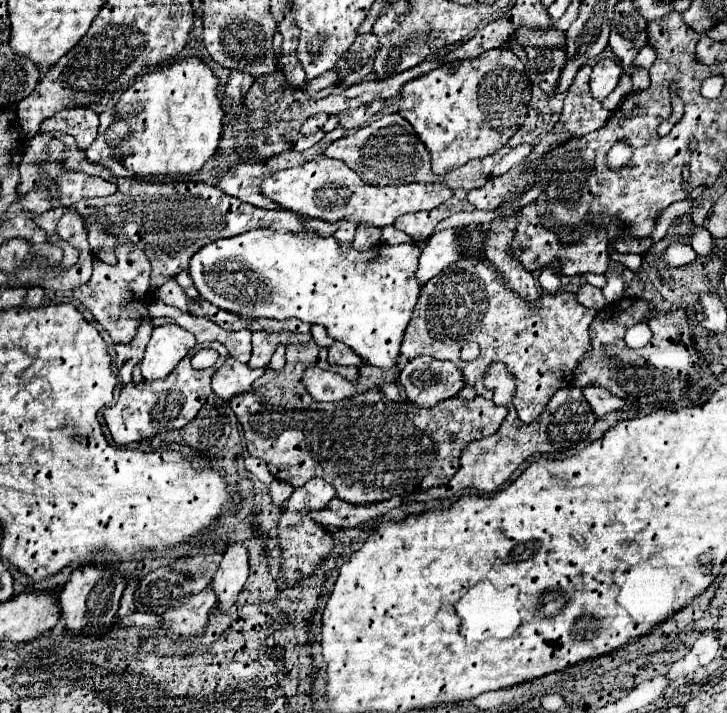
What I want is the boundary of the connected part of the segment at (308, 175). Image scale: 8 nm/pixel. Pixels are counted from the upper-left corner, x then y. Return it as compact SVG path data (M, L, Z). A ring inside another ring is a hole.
M318 154L314 160L304 162L302 166L290 168L290 170L282 170L276 172L272 176L268 176L262 186L260 186L262 194L266 198L270 198L274 204L278 204L282 210L290 210L290 212L298 212L310 218L320 218L326 222L338 222L342 218L348 218L356 224L374 224L374 226L388 226L392 224L396 218L410 214L410 212L420 212L420 210L432 210L436 206L440 206L442 202L446 202L452 196L452 190L448 186L428 186L428 184L404 184L404 186L370 186L366 182L360 180L358 174L354 174L344 162L328 158L324 154Z

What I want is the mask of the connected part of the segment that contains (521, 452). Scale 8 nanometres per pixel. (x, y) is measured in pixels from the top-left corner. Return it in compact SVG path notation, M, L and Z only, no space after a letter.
M492 362L492 366L488 366L488 370L484 372L484 386L494 390L494 402L498 406L508 408L508 416L504 418L500 430L488 438L470 442L464 448L464 454L460 456L460 468L454 474L454 478L440 488L432 488L426 492L420 492L416 496L408 496L406 504L410 502L430 502L430 500L442 500L442 498L450 498L456 496L458 492L466 490L466 488L476 488L480 492L494 492L498 490L508 476L530 456L534 454L558 454L558 452L572 452L580 446L586 444L588 434L596 422L592 408L588 406L586 398L582 396L582 390L570 386L570 388L562 388L558 390L552 400L548 402L546 410L538 416L538 420L534 420L532 424L524 424L514 406L512 406L512 398L516 392L516 380L508 374L508 368L502 362Z

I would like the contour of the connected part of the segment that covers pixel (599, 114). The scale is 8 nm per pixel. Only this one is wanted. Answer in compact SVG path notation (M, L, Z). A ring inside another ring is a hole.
M582 66L578 70L578 74L574 76L572 86L566 92L564 98L564 110L562 116L556 124L556 128L544 138L544 142L536 144L534 150L530 152L530 160L536 160L538 156L544 154L544 150L548 150L548 146L556 146L558 142L570 138L570 136L584 136L592 130L598 130L610 116L610 110L604 110L600 100L592 98L590 94L590 66Z

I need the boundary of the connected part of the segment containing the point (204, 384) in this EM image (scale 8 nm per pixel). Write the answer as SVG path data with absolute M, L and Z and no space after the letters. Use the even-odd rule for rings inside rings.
M204 342L204 344L198 344L192 352L188 352L180 360L180 364L172 370L172 374L168 374L166 380L140 382L138 386L126 384L120 392L118 402L104 410L104 420L108 424L110 434L114 434L114 440L116 440L116 434L122 434L122 446L126 446L130 442L138 442L138 440L146 440L146 438L156 436L162 428L166 428L166 424L172 426L172 428L186 426L196 416L196 412L204 406L204 402L208 400L208 396L212 392L210 378L224 364L226 358L228 358L226 350L220 342ZM200 348L214 348L220 354L216 366L206 368L206 370L194 370L190 366L190 358Z

